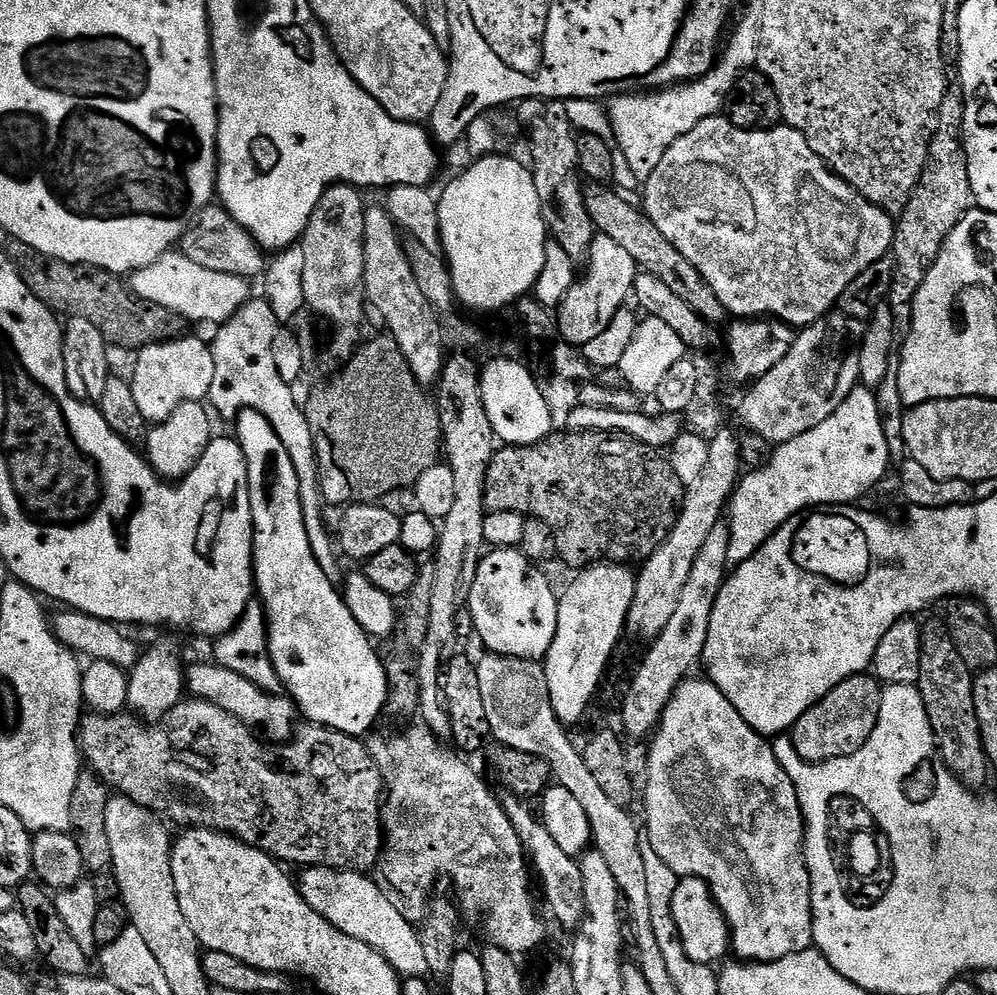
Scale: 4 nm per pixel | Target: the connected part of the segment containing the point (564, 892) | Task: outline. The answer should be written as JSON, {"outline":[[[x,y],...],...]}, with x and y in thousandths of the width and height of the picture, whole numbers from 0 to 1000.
{"outline":[[[510,798],[505,801],[504,807],[508,822],[512,822],[512,830],[516,830],[520,842],[526,847],[533,871],[540,881],[541,891],[542,888],[546,891],[546,905],[554,912],[555,923],[571,935],[581,933],[586,928],[586,895],[584,894],[584,874],[579,861],[567,858],[560,851],[560,846],[556,846],[552,834],[548,834],[545,823],[535,813],[534,817],[526,809],[529,807],[523,801]]]}

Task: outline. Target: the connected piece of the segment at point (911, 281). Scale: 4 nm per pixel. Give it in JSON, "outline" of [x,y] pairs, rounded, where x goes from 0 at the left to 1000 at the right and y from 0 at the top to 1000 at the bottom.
{"outline":[[[955,82],[947,89],[945,107],[939,112],[939,133],[931,148],[931,162],[925,179],[901,218],[899,238],[893,250],[897,262],[895,286],[891,292],[890,310],[895,313],[899,325],[900,343],[906,344],[915,327],[917,299],[929,283],[929,275],[937,267],[951,236],[961,227],[961,223],[973,212],[976,204],[973,191],[973,175],[967,154],[967,95],[962,83]]]}

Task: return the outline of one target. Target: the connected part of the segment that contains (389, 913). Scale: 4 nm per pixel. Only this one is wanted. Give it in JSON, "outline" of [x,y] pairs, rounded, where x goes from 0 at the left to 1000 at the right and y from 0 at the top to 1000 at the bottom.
{"outline":[[[316,870],[306,871],[302,876],[305,877],[299,880],[299,891],[303,903],[316,917],[323,919],[323,923],[327,923],[331,931],[379,955],[379,959],[383,959],[383,963],[387,963],[387,967],[391,967],[391,971],[395,971],[402,982],[430,980],[427,955],[423,955],[418,930],[399,919],[399,914],[391,907],[391,903],[387,903],[387,898],[383,898],[372,879]]]}

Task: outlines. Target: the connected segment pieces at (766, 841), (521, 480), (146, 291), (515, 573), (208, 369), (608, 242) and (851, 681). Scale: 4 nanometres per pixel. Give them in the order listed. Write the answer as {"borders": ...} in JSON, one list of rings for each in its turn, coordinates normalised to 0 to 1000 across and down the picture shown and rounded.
{"borders":[[[[709,681],[694,682],[687,682],[678,690],[678,696],[674,698],[668,714],[662,720],[662,727],[658,729],[658,735],[652,744],[654,749],[650,752],[650,781],[646,784],[646,824],[644,820],[648,843],[652,850],[656,850],[660,862],[664,862],[664,866],[668,866],[668,870],[672,870],[678,880],[695,880],[709,886],[719,911],[730,924],[733,956],[739,957],[743,966],[769,967],[788,963],[792,959],[815,952],[814,895],[806,861],[806,819],[800,806],[800,794],[796,794],[792,778],[784,774],[773,747],[754,733],[748,722],[744,722],[744,718],[736,714],[736,710],[732,710],[732,702],[728,702],[728,697],[724,697],[724,693],[720,693],[720,689],[713,687]]],[[[571,432],[561,436],[549,438],[546,442],[541,442],[538,446],[523,446],[521,448],[503,449],[493,458],[493,463],[487,476],[487,492],[485,493],[485,509],[489,515],[521,515],[530,519],[539,519],[552,529],[558,538],[560,545],[559,560],[574,570],[574,573],[585,573],[595,567],[603,565],[634,565],[630,563],[645,564],[664,545],[668,545],[670,534],[676,529],[678,518],[682,516],[682,506],[686,504],[688,487],[677,478],[671,463],[657,450],[651,450],[642,442],[631,441],[625,436],[615,436],[614,434],[576,434]]],[[[180,251],[162,255],[158,263],[131,274],[130,277],[130,288],[137,297],[152,306],[166,308],[166,312],[178,314],[186,323],[206,322],[214,328],[232,321],[250,303],[249,285],[250,282],[244,277],[207,271],[207,267],[191,263],[191,259],[187,259]]],[[[499,551],[490,554],[485,562],[481,564],[479,569],[479,577],[475,581],[475,593],[471,593],[471,601],[469,602],[469,612],[473,614],[475,621],[475,629],[477,630],[477,639],[486,647],[488,654],[495,659],[515,659],[516,661],[524,661],[525,663],[541,663],[545,664],[550,658],[552,649],[556,645],[556,637],[560,633],[560,599],[556,594],[554,596],[554,587],[545,579],[543,572],[534,564],[528,562],[522,555],[521,551]]],[[[182,337],[176,342],[164,342],[160,346],[147,346],[135,355],[136,367],[132,370],[130,385],[138,412],[152,426],[161,426],[179,408],[187,404],[205,404],[215,384],[215,360],[210,343],[197,338]]],[[[601,235],[595,236],[594,246],[588,258],[590,274],[579,280],[568,299],[560,307],[557,315],[561,337],[565,345],[585,348],[595,340],[600,340],[608,328],[612,328],[612,320],[620,316],[620,312],[631,305],[634,297],[634,284],[638,282],[640,270],[636,259],[625,247],[620,247],[616,239]]],[[[875,677],[854,679],[841,685],[832,697],[812,710],[812,714],[808,714],[808,718],[804,718],[804,722],[800,722],[798,729],[792,733],[796,754],[800,754],[805,764],[813,768],[849,762],[865,754],[873,738],[877,738],[877,730],[881,730],[884,694],[883,684]]]]}

